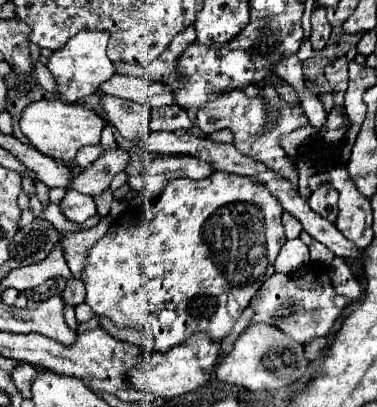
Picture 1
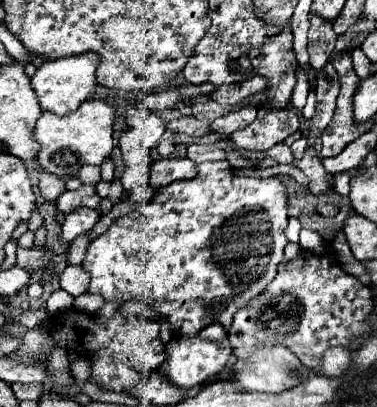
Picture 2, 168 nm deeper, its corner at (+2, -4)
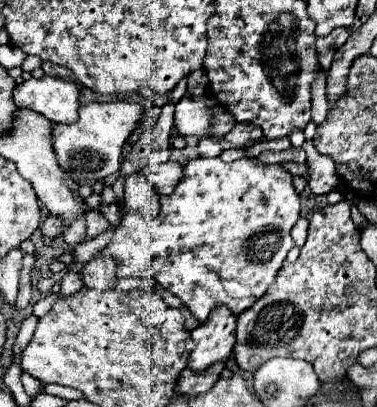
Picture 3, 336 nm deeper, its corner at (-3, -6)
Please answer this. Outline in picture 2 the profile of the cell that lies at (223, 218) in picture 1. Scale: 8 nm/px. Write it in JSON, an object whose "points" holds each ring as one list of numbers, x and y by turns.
{"points":[[204,161,196,165,198,175,190,181,176,181,164,189,160,189,148,203,136,207,132,213,116,219,108,231,104,235,100,235,98,239,94,239,90,243,90,247,86,249,86,257,82,261,82,267,90,273,90,285,88,291,90,293,100,293,104,297,104,301,112,301,112,299,144,299,148,305,152,305,158,313,162,313,166,317,166,321,172,325,172,331,176,335,182,337,192,337,196,333,200,333,200,329,204,329,210,323,220,321,226,329,232,325,232,317,240,307,246,307,250,299,254,299,258,293,264,291,264,287,276,277,276,265,282,261,284,257,284,247,288,245,288,239,284,235,284,229,288,225,288,189,280,183,278,177,240,177,232,173,232,167,228,161]]}

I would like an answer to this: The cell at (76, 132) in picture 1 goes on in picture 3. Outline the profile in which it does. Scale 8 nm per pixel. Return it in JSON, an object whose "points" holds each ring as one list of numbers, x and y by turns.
{"points":[[109,101,89,103,79,107,79,119,75,123,53,125,53,147,59,167,69,173,77,183,93,183,115,175,119,171,121,149,135,125,145,117,145,111,137,103]]}

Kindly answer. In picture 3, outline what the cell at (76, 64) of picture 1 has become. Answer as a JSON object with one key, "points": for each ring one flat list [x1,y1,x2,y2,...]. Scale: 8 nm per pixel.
{"points":[[61,77,29,79,15,87,13,101,19,107,33,109,47,117,51,123,73,123,77,121,81,85]]}

